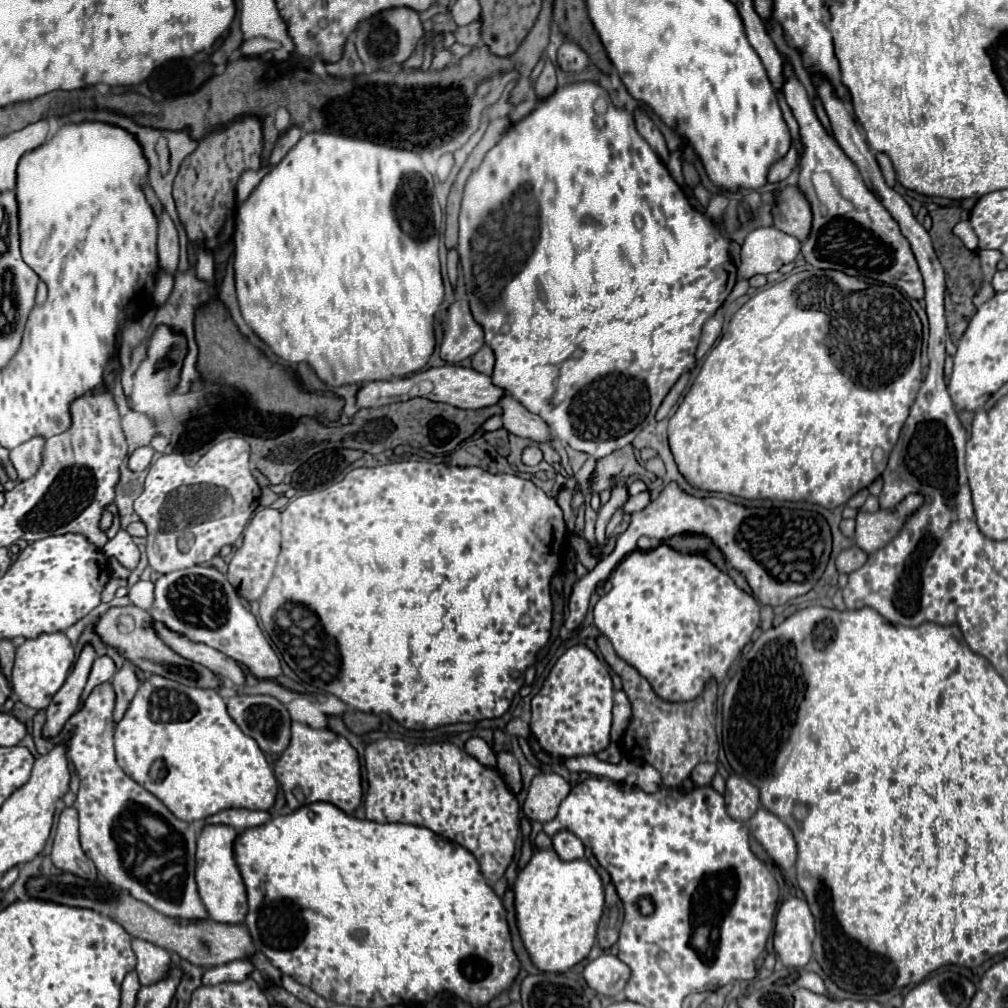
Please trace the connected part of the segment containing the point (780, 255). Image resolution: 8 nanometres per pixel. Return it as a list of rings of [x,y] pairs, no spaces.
[[[761,227],[747,235],[743,249],[741,249],[741,267],[739,279],[749,279],[757,273],[771,273],[779,271],[781,265],[795,261],[799,255],[801,243],[775,229],[775,227]]]

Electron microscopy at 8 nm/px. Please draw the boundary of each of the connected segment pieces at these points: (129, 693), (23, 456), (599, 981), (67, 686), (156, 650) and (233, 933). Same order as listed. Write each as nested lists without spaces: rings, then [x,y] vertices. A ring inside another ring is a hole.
[[[125,659],[121,669],[115,671],[113,679],[111,679],[111,685],[115,689],[115,695],[117,695],[117,703],[115,703],[115,721],[119,721],[123,715],[125,715],[125,709],[129,707],[129,701],[133,699],[133,695],[137,693],[137,687],[139,687],[139,679],[133,671],[133,665]]]
[[[33,437],[33,439],[25,441],[23,445],[11,449],[11,463],[15,465],[15,469],[19,473],[19,481],[29,479],[37,473],[37,469],[41,465],[43,445],[45,445],[45,437]]]
[[[611,953],[589,961],[583,969],[583,979],[587,985],[605,997],[615,997],[623,991],[625,981],[629,979],[629,967]]]
[[[85,643],[85,647],[81,649],[81,653],[79,653],[67,681],[53,695],[53,701],[47,707],[47,723],[45,723],[45,729],[43,729],[45,739],[55,737],[63,729],[65,721],[79,707],[81,693],[83,693],[83,687],[87,683],[87,677],[89,677],[89,671],[91,671],[91,665],[93,665],[95,657],[97,657],[97,653],[95,653],[93,645]]]
[[[111,607],[105,615],[99,617],[97,621],[97,633],[107,645],[115,645],[133,665],[137,665],[145,673],[157,673],[163,677],[169,677],[173,681],[179,681],[189,687],[203,687],[203,689],[219,689],[223,685],[221,679],[213,671],[209,671],[203,665],[197,665],[181,655],[177,655],[173,649],[169,649],[155,633],[151,627],[143,627],[143,623],[149,623],[151,615],[139,607]],[[127,619],[133,619],[133,625],[127,625]]]
[[[63,873],[59,877],[33,877],[27,883],[27,895],[47,901],[57,901],[73,907],[87,907],[93,909],[113,921],[117,921],[129,935],[145,939],[157,947],[163,947],[167,951],[175,951],[181,959],[199,965],[199,967],[213,967],[213,965],[225,965],[229,961],[237,959],[249,959],[255,953],[253,939],[245,927],[245,923],[239,925],[227,925],[217,923],[213,919],[197,919],[187,921],[181,917],[167,917],[163,913],[157,913],[153,907],[145,905],[143,901],[137,901],[125,891],[119,891],[117,887],[105,883],[105,881],[91,881],[77,877],[73,873]]]

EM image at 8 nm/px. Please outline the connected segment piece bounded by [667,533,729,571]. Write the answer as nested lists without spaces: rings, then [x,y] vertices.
[[[683,533],[683,535],[673,535],[671,539],[667,539],[667,543],[681,551],[681,553],[701,553],[705,557],[709,557],[719,569],[727,571],[729,565],[727,565],[727,559],[725,555],[719,551],[717,545],[713,545],[713,541],[705,535],[689,535],[689,533]]]

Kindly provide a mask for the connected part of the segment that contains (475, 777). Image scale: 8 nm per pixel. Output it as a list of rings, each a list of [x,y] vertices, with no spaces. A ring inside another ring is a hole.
[[[384,737],[365,749],[367,769],[367,797],[365,813],[369,821],[377,823],[411,823],[427,827],[433,833],[463,845],[479,861],[481,873],[489,883],[497,883],[515,853],[515,841],[519,835],[519,803],[511,789],[505,785],[497,769],[481,765],[475,757],[465,753],[453,743],[413,745],[397,738]]]

